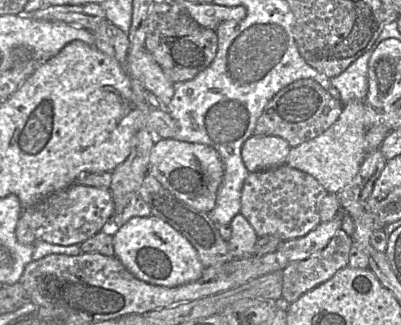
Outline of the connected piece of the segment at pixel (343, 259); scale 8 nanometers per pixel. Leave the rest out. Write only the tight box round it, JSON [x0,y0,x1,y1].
[282,228,353,303]

